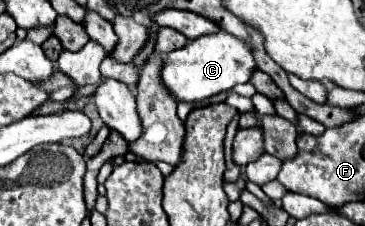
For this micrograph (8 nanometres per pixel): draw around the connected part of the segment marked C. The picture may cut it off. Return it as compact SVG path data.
M220 30L188 40L184 48L170 52L162 66L162 80L178 100L196 102L232 90L236 84L248 82L254 70L256 70L256 60L250 52L250 46L244 40L238 40L236 36Z

